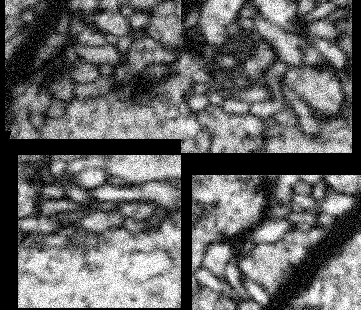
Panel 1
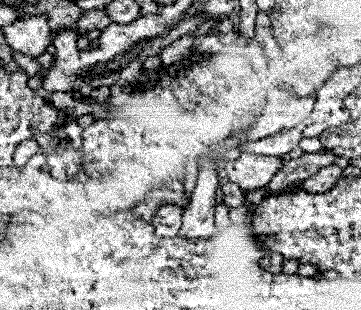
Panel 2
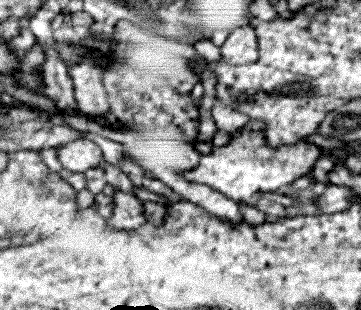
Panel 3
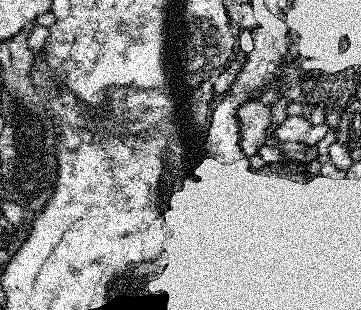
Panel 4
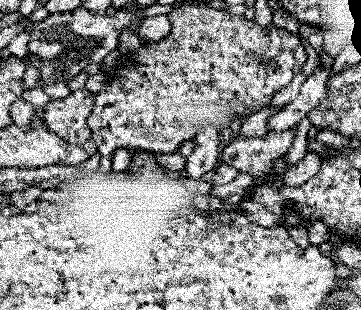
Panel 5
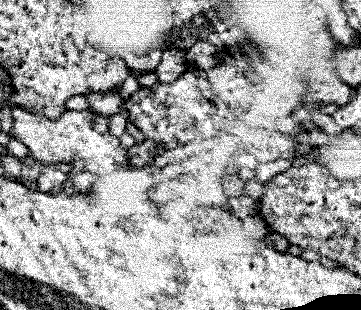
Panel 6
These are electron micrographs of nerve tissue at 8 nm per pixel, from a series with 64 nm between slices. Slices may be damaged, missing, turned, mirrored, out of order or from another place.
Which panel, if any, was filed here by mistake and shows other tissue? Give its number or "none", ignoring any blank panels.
4

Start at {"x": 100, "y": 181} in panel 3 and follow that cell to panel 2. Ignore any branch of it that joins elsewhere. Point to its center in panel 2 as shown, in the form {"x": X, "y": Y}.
{"x": 234, "y": 196}

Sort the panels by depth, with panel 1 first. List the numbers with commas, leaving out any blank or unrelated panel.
1, 5, 2, 6, 3

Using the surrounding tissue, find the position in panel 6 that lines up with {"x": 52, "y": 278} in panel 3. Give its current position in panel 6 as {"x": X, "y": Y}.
{"x": 250, "y": 278}

